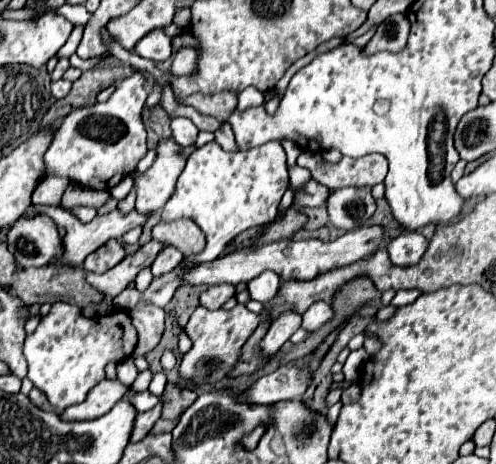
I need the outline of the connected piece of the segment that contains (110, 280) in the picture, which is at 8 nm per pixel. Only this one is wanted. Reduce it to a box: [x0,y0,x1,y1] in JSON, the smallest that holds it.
[87,240,163,298]

